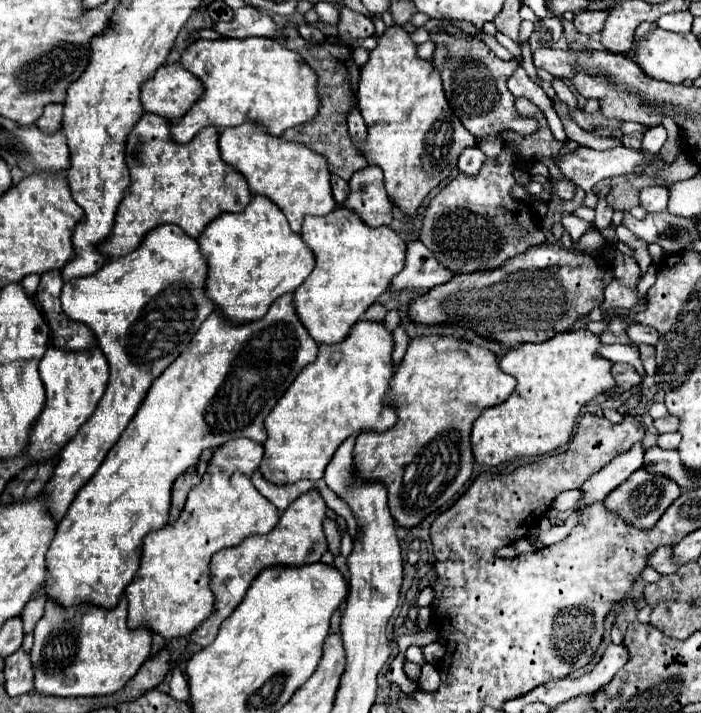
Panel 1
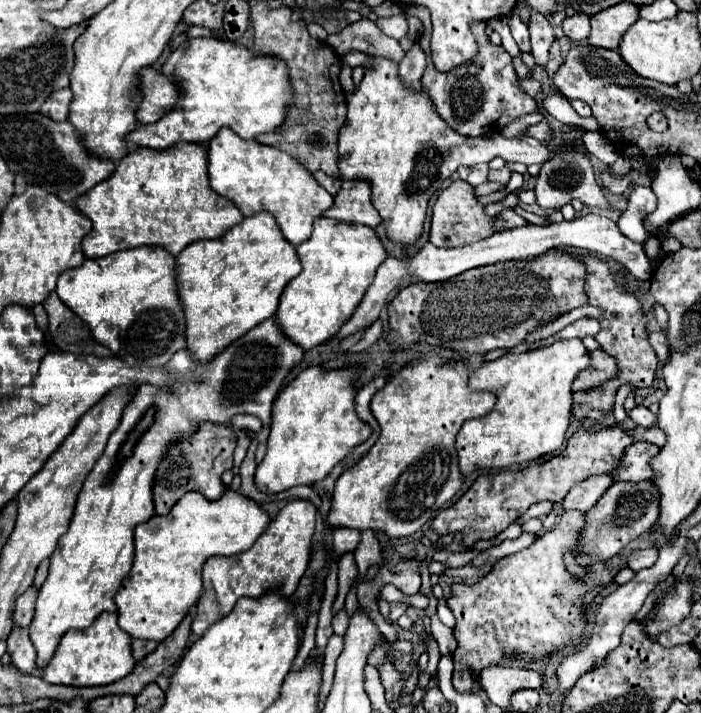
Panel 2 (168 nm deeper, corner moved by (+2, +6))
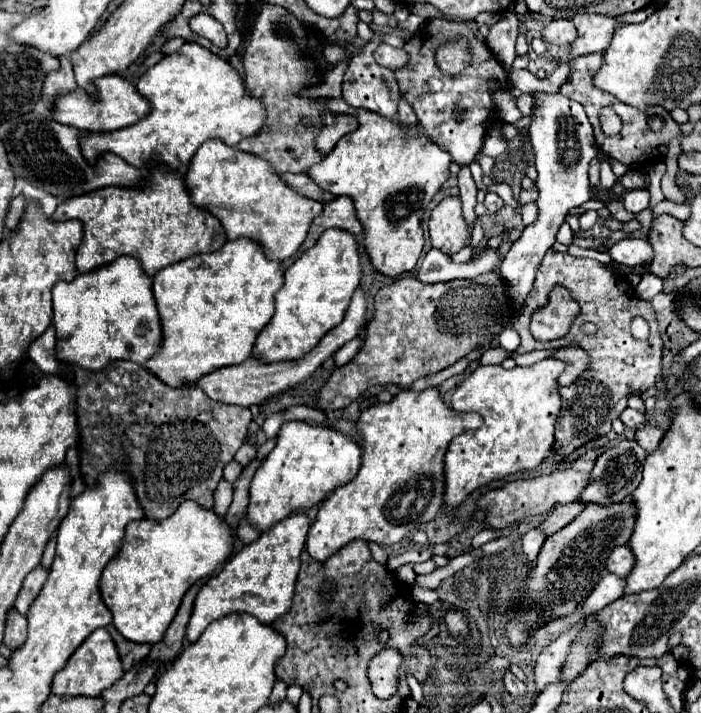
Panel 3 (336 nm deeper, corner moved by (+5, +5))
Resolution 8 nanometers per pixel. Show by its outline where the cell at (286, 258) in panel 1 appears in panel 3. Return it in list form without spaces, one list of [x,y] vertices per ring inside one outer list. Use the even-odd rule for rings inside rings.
[[[249,239],[227,241],[215,253],[167,265],[153,277],[163,341],[159,351],[147,359],[145,369],[165,385],[181,389],[221,367],[247,361],[259,331],[273,317],[273,297],[281,285],[281,261],[269,261]]]

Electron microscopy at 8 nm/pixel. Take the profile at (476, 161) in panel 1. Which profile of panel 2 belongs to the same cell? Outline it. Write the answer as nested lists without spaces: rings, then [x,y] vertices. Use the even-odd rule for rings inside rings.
[[[488,164],[460,166],[460,168],[458,168],[458,176],[460,176],[462,180],[468,180],[470,184],[482,184],[482,182],[486,182],[486,174],[488,174]]]

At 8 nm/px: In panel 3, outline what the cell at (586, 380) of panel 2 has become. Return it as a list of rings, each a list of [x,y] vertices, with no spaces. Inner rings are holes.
[[[565,347],[565,349],[557,349],[551,357],[561,359],[567,367],[565,371],[559,375],[557,383],[559,385],[571,385],[587,367],[589,367],[589,359],[585,355],[585,351],[581,351],[579,347]]]

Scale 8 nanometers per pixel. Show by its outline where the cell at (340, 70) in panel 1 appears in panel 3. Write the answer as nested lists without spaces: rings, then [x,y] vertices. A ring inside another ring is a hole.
[[[265,3],[261,7],[261,13],[255,19],[253,33],[245,47],[243,67],[247,73],[245,87],[251,97],[257,97],[263,103],[267,117],[265,117],[263,127],[255,135],[243,139],[237,145],[237,149],[269,161],[275,173],[285,173],[285,171],[307,173],[307,167],[311,167],[313,163],[319,163],[323,159],[323,155],[319,151],[315,151],[313,139],[321,131],[319,113],[329,111],[329,109],[325,105],[325,99],[299,97],[301,87],[309,87],[309,75],[311,75],[311,71],[305,67],[303,51],[305,51],[303,25],[291,13],[287,13],[287,9]],[[277,23],[283,23],[289,27],[287,37],[277,33]],[[301,115],[309,117],[315,125],[305,127],[301,123]]]

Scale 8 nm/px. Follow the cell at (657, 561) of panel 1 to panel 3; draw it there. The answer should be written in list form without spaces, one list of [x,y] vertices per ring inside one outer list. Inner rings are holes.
[[[627,545],[615,547],[615,551],[607,559],[607,569],[611,573],[615,573],[617,577],[627,577],[631,567],[633,567],[633,553],[631,553],[631,549]]]

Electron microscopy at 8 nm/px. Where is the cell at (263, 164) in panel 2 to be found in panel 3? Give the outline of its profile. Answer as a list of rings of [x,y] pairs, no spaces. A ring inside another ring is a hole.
[[[219,139],[205,141],[193,155],[185,171],[185,185],[191,203],[217,217],[227,239],[247,237],[263,247],[267,259],[283,261],[291,257],[307,237],[311,221],[323,211],[323,203],[307,199],[289,189],[263,159],[227,147]]]

